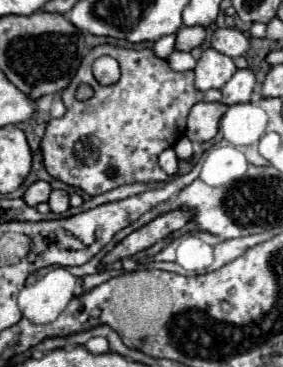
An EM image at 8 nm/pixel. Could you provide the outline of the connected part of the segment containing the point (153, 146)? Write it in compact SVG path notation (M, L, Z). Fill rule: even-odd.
M111 44L95 46L81 60L81 66L79 66L75 78L71 80L71 84L61 94L63 104L67 106L65 116L59 118L59 120L49 120L47 122L45 136L41 140L43 164L47 168L47 172L55 180L61 180L61 182L71 184L75 188L81 188L89 196L109 192L109 190L113 190L121 184L129 184L129 182L163 182L163 180L167 180L169 176L159 168L157 156L165 148L171 148L185 134L187 114L189 114L189 110L195 102L219 102L221 100L219 90L201 92L201 90L195 88L193 80L195 80L193 70L175 72L175 70L171 70L169 62L155 56L153 50L147 50L147 48L143 48L143 50L125 50L125 48L117 48L117 46L111 46ZM105 54L113 56L121 66L121 80L113 86L101 86L91 74L93 60L99 58L99 56L105 56ZM83 84L89 84L93 88L93 96L89 100L77 100L75 98L77 88L83 86ZM109 168L115 170L115 176L107 174Z

